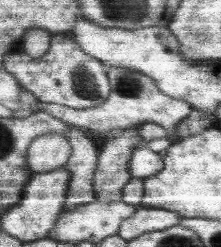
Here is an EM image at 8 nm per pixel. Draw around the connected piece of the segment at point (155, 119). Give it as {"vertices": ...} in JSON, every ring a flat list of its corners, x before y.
{"vertices":[[112,67,110,68,109,78,111,79,113,90,111,97,103,105,80,110,63,104,42,101,40,103,40,106,43,107,42,112,46,111,48,114,55,115,56,118,60,118,60,120,68,122,74,127,84,127,92,132,101,131,102,133,115,129,128,129,132,125,154,123,164,128,163,130,167,133,169,141,176,142,175,130,178,130,178,126,191,116,191,112,194,109,191,103,164,94,156,86,154,79,150,79,147,75,142,75,135,71]]}

